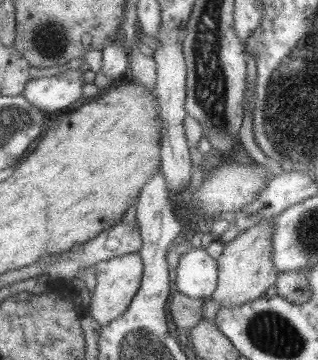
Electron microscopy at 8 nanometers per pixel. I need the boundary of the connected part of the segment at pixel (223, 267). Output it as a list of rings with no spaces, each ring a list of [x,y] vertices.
[[[275,216],[265,218],[243,232],[239,232],[231,241],[223,244],[223,252],[216,260],[218,268],[217,284],[209,299],[215,300],[219,308],[238,307],[265,295],[267,289],[276,283],[278,272],[271,260],[271,229],[275,225]]]

